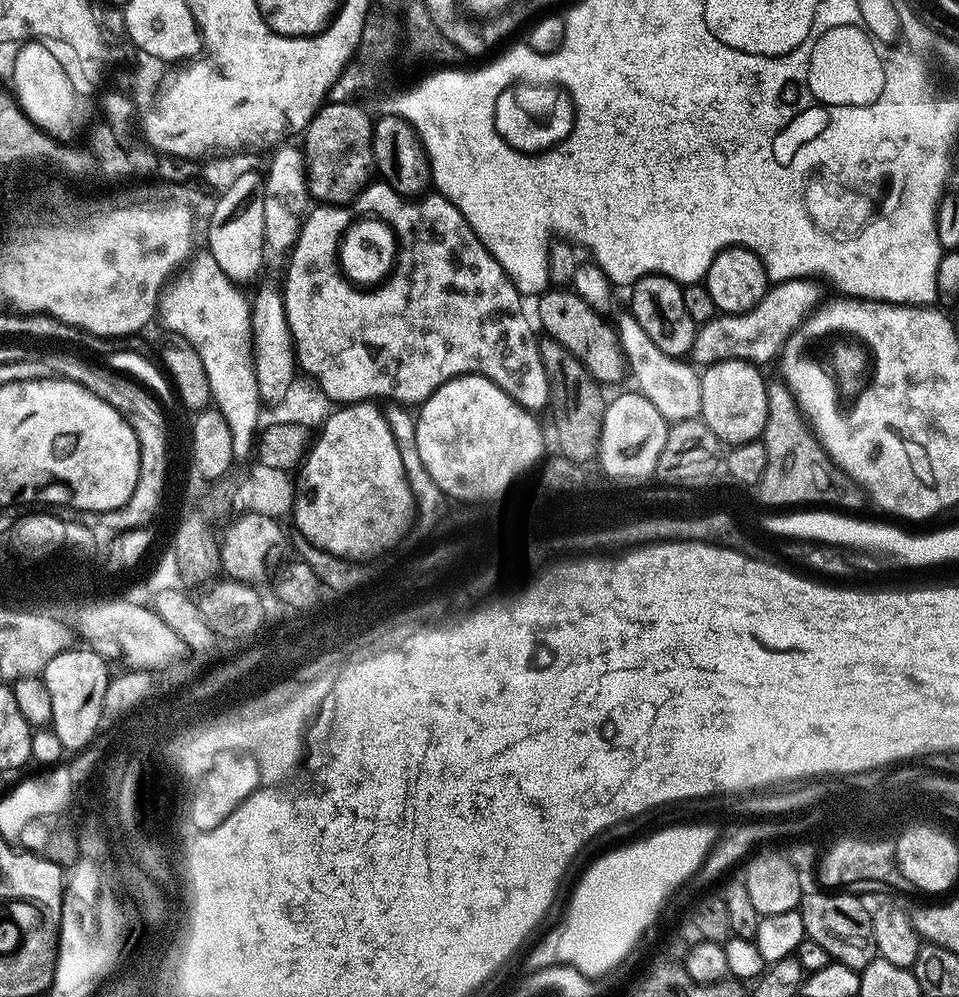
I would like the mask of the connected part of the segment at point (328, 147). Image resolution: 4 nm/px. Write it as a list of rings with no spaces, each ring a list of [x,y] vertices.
[[[328,102],[316,113],[302,133],[308,195],[313,201],[348,206],[368,187],[374,176],[373,123],[373,117],[368,117],[356,102]]]

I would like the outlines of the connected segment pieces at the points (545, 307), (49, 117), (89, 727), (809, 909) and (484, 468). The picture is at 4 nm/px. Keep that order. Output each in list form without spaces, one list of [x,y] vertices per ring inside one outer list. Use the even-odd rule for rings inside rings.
[[[556,286],[543,293],[535,301],[536,312],[540,315],[539,327],[545,328],[547,335],[558,341],[574,358],[586,366],[586,370],[601,385],[616,384],[623,376],[626,376],[626,361],[624,352],[620,346],[617,329],[607,324],[605,317],[595,312],[591,306],[582,299],[575,290],[569,290],[564,286]]]
[[[28,41],[21,43],[18,49],[12,68],[12,88],[18,105],[33,125],[58,141],[69,141],[74,130],[82,129],[92,114],[89,97],[81,95],[74,88],[61,63],[56,62],[44,48]]]
[[[73,646],[52,658],[43,670],[42,679],[50,690],[52,722],[50,730],[62,742],[65,753],[76,754],[97,739],[96,730],[102,726],[98,718],[98,699],[104,695],[108,676],[108,661],[87,646]]]
[[[819,890],[820,892],[805,891],[800,897],[798,911],[802,916],[804,935],[809,940],[818,942],[826,949],[826,954],[832,956],[833,961],[842,966],[862,970],[870,966],[872,960],[877,959],[878,953],[874,942],[874,930],[872,929],[872,912],[856,896],[847,896],[844,890]]]
[[[455,376],[450,382],[438,386],[434,390],[434,394],[430,394],[430,398],[419,405],[414,417],[419,457],[422,458],[423,465],[430,472],[430,476],[441,493],[445,497],[453,496],[452,500],[456,502],[468,501],[473,497],[496,496],[509,483],[509,480],[512,480],[512,477],[520,480],[525,475],[524,472],[530,471],[539,462],[540,455],[544,452],[544,432],[540,429],[539,422],[536,421],[537,417],[529,412],[528,409],[523,408],[514,398],[507,396],[497,384],[490,382],[484,376]]]

